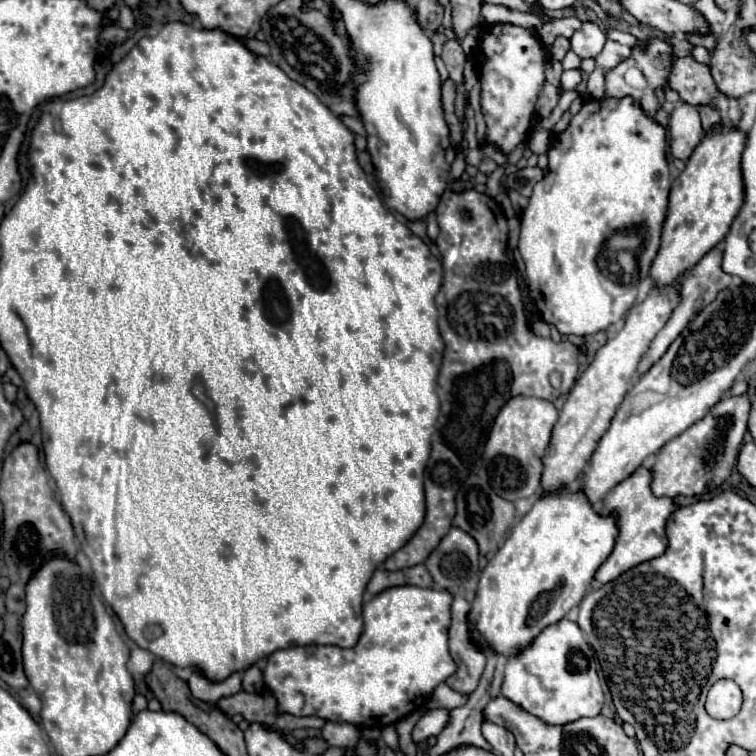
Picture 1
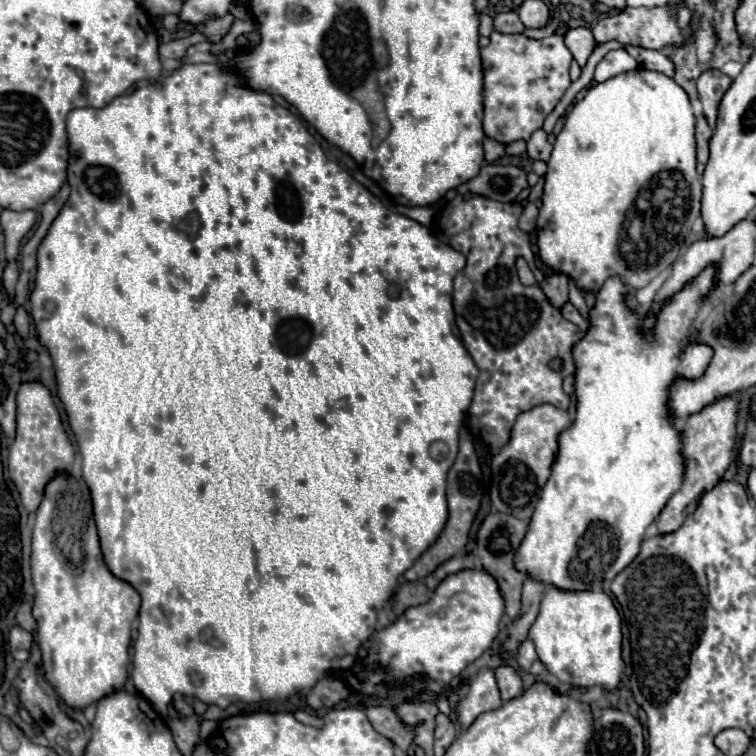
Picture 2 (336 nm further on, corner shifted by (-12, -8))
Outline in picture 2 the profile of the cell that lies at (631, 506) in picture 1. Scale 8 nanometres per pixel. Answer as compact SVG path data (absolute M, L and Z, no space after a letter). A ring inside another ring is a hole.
M720 398L716 404L706 406L702 412L688 416L682 424L676 424L682 438L682 458L684 458L684 482L682 488L668 500L658 516L658 532L672 534L684 524L684 520L698 508L706 486L716 486L734 457L736 440L736 398Z

